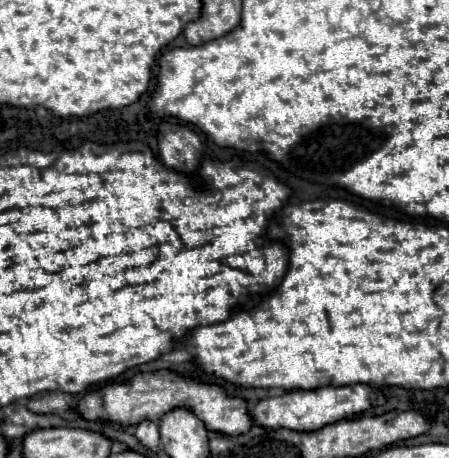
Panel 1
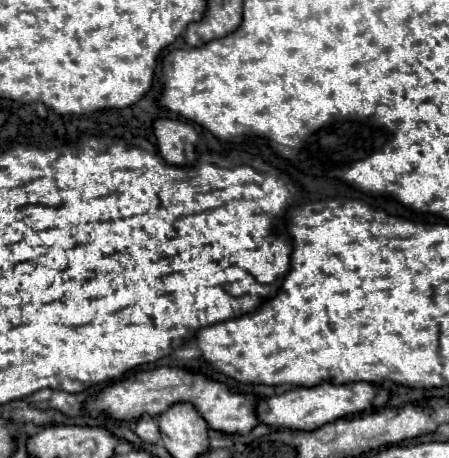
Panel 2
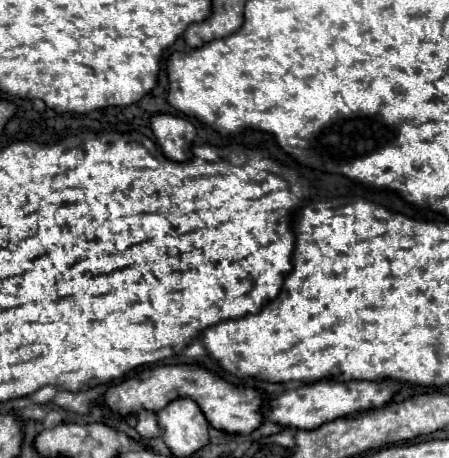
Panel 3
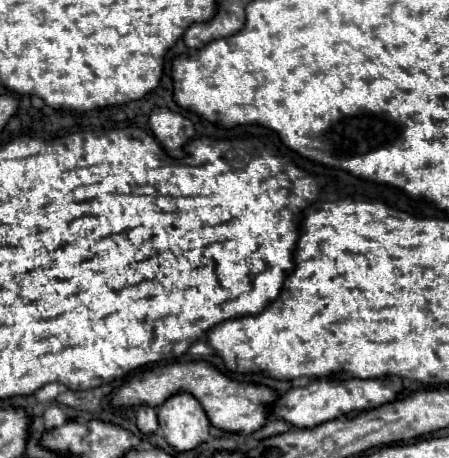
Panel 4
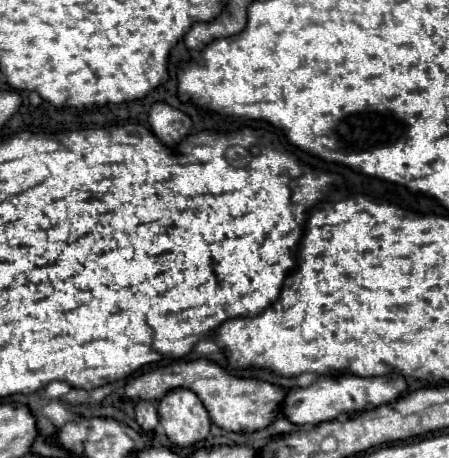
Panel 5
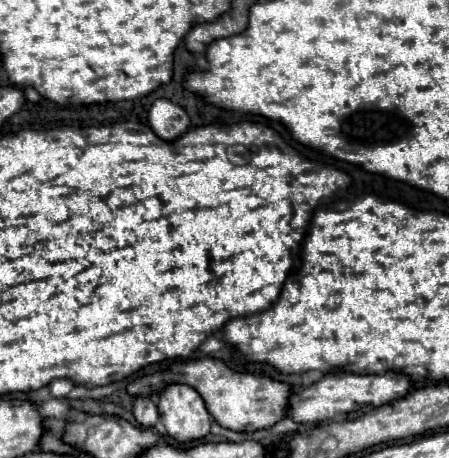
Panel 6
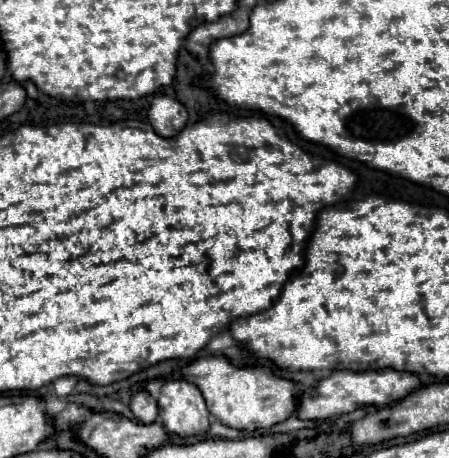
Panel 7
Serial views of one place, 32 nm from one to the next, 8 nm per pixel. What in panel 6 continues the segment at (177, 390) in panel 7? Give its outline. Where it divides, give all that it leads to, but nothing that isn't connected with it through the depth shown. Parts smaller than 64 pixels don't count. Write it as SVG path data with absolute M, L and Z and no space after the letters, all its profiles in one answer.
M188 384L164 386L158 400L158 412L166 432L180 442L202 438L210 432L210 414L206 404Z

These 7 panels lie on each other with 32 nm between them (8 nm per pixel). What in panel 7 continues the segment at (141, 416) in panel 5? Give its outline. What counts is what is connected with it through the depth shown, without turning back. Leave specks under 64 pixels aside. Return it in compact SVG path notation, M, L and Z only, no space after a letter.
M138 390L132 394L132 400L130 400L130 410L132 414L136 416L138 422L154 422L158 418L158 404L156 400L150 396L148 390Z

